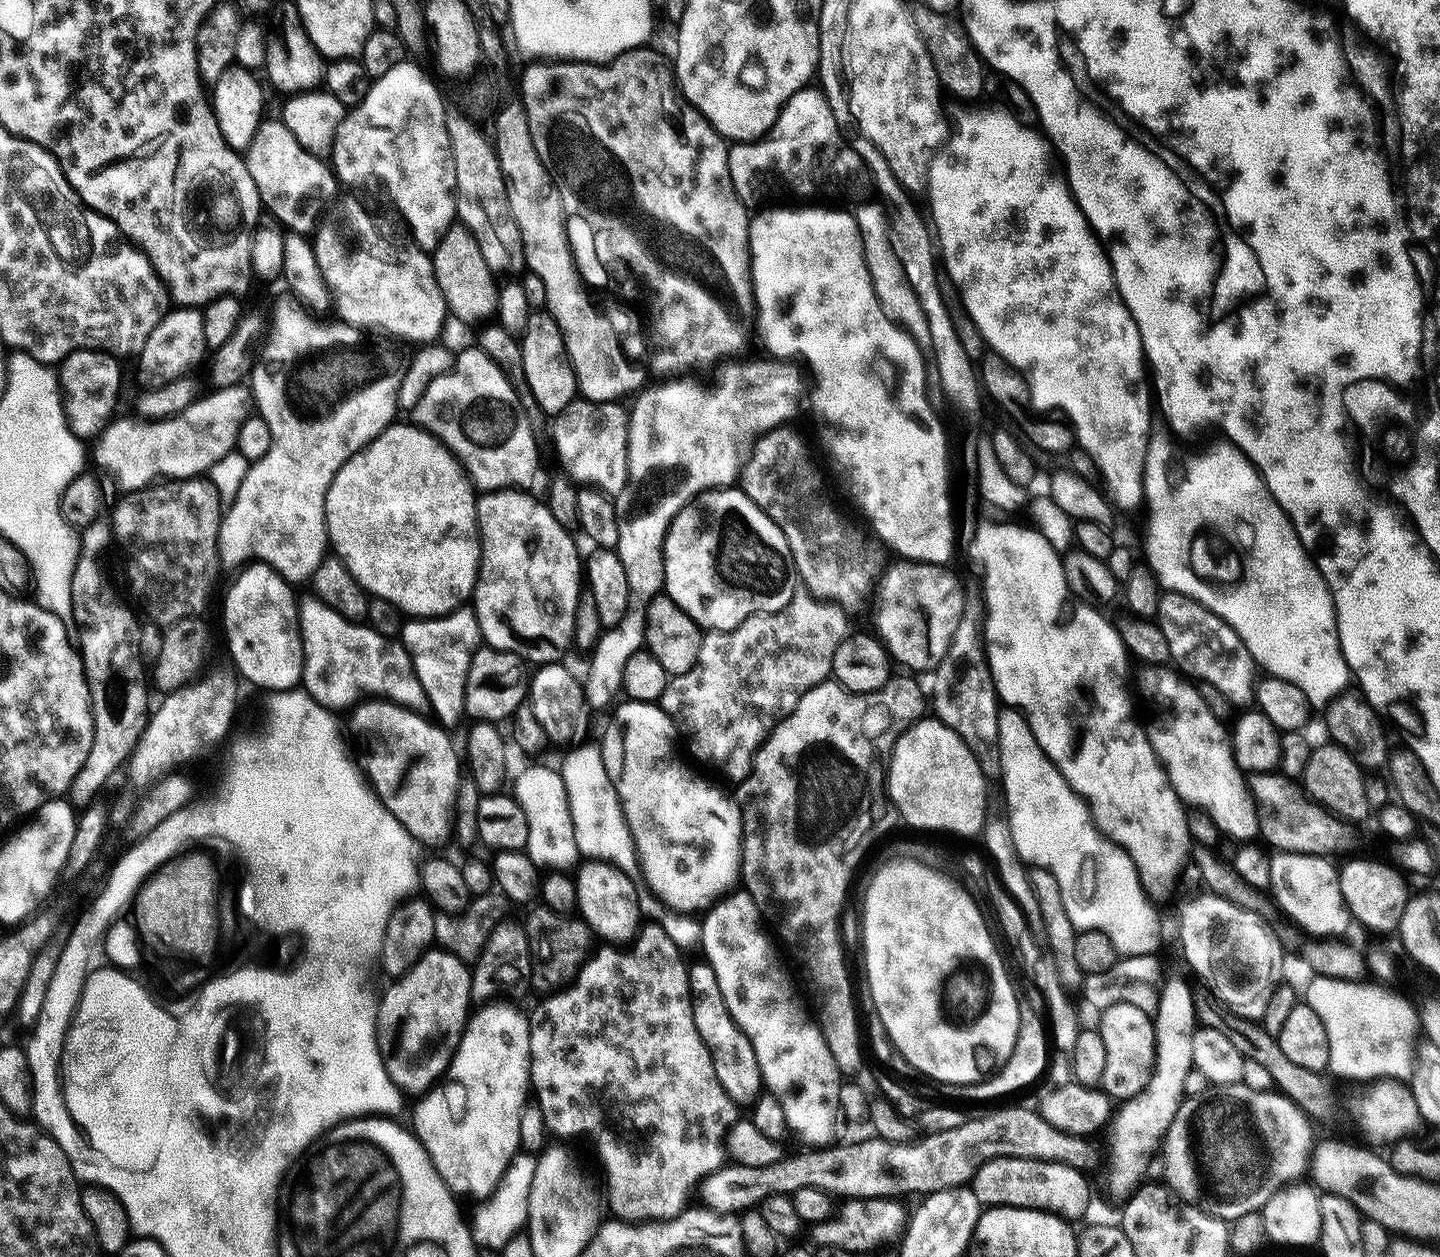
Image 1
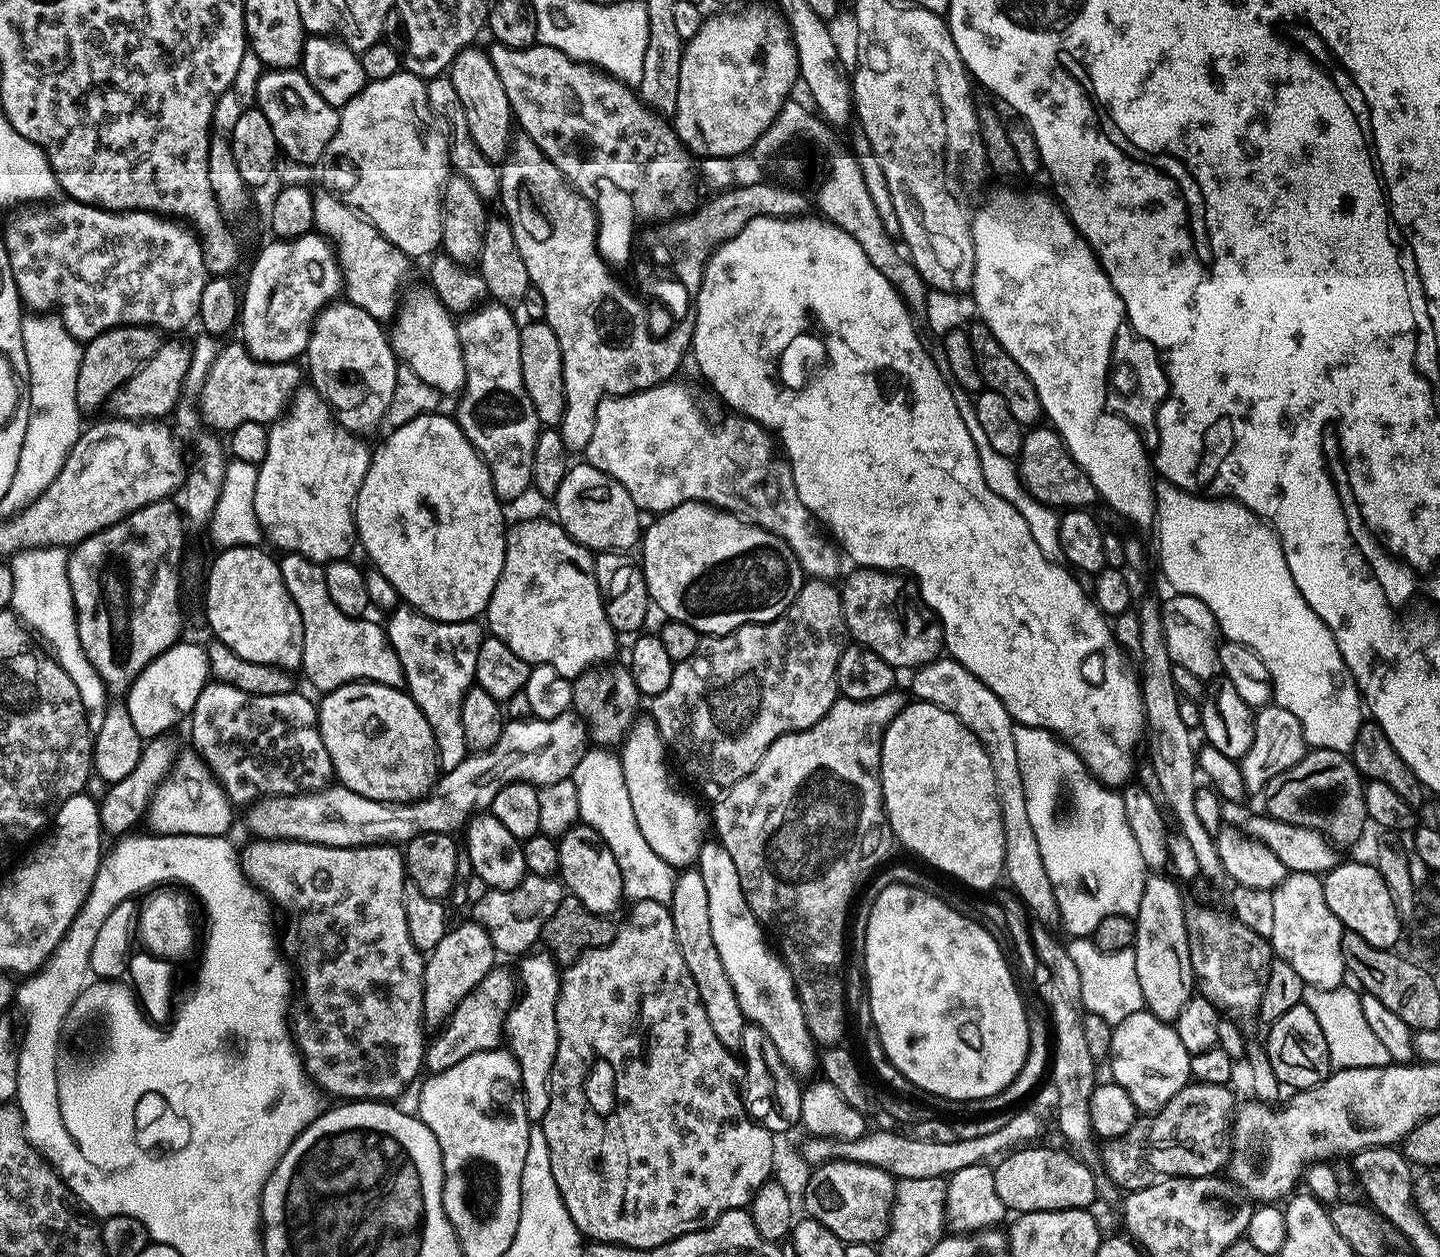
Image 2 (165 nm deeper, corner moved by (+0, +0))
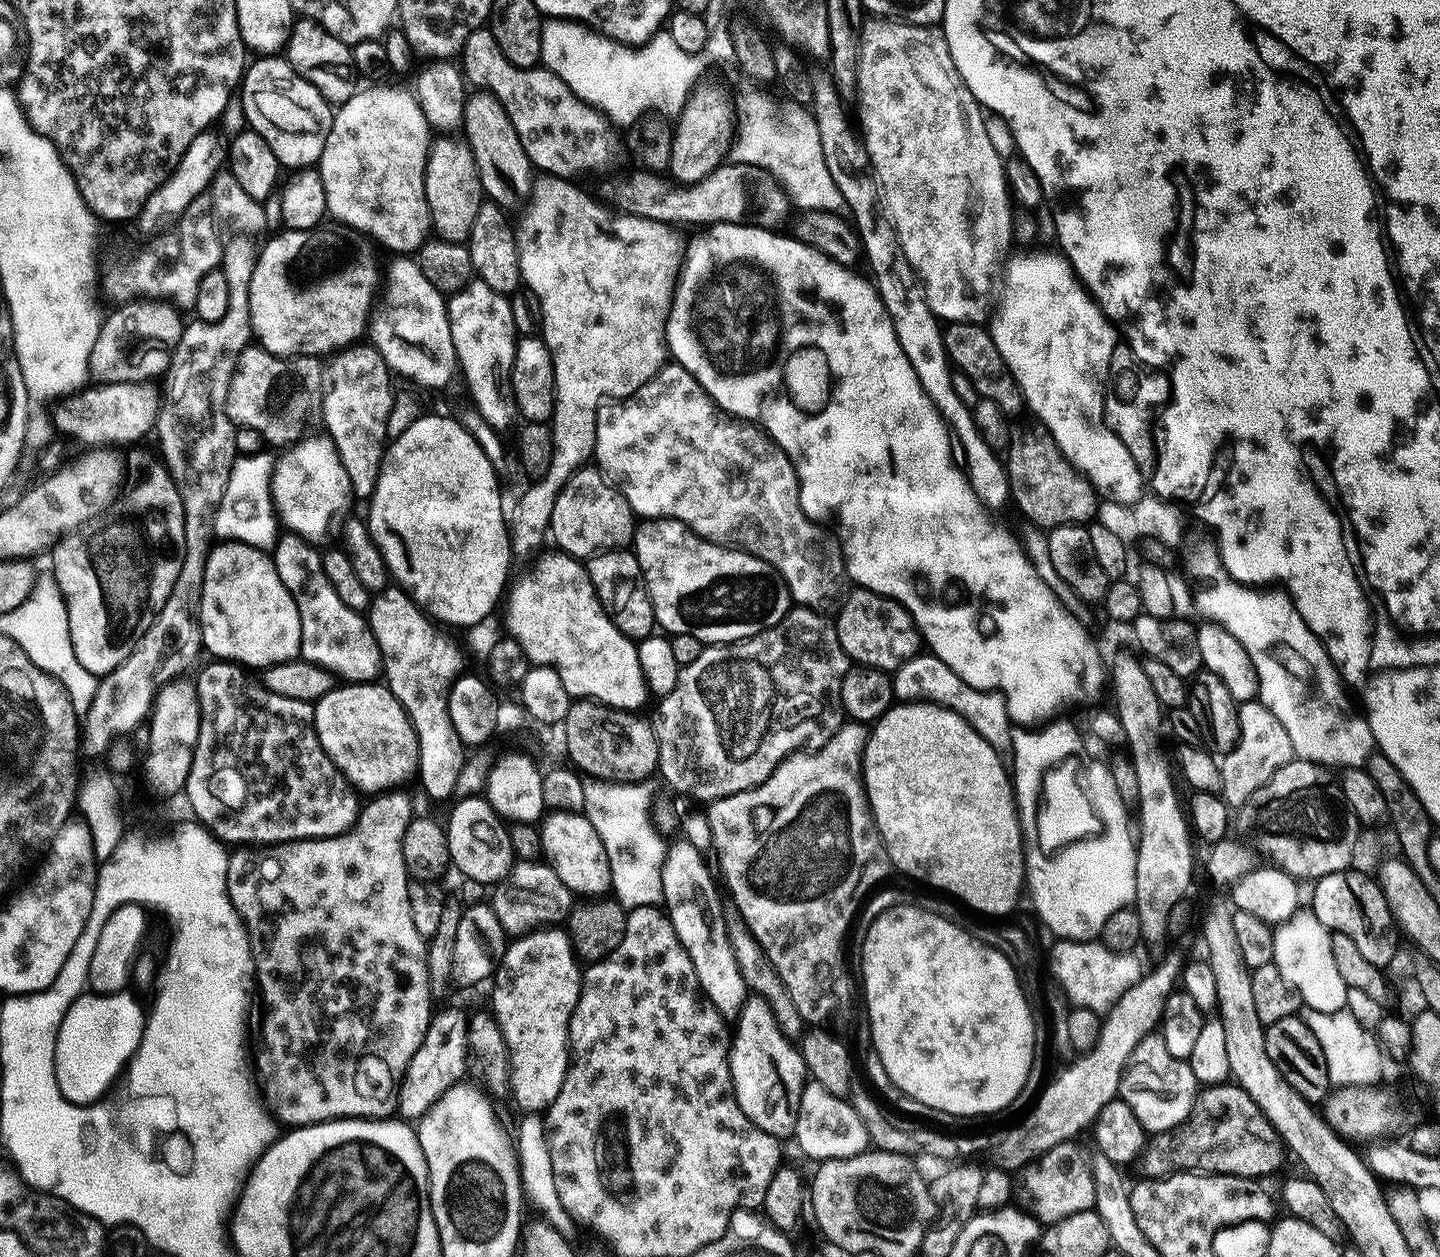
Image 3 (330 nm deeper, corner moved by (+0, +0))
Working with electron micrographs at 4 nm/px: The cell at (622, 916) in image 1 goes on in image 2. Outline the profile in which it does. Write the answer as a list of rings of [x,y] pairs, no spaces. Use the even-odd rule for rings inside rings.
[[[580,822],[558,840],[560,846],[559,879],[571,895],[586,906],[586,910],[596,912],[600,916],[608,916],[625,899],[622,886],[622,870],[618,870],[618,862],[614,862],[614,854],[610,854],[610,846],[602,842],[602,838]]]

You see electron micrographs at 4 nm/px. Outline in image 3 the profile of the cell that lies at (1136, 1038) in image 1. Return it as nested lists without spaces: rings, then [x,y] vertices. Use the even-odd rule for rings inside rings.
[[[1158,1034],[1147,1036],[1134,1050],[1124,1077],[1120,1080],[1119,1099],[1134,1110],[1145,1133],[1171,1132],[1192,1115],[1198,1099],[1198,1081],[1188,1060],[1179,1060],[1166,1050],[1166,1042]]]

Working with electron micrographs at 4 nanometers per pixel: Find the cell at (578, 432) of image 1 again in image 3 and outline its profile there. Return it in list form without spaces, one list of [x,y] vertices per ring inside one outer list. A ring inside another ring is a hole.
[[[675,362],[665,363],[664,367],[660,369],[659,372],[656,373],[654,378],[650,378],[650,382],[646,382],[646,386],[642,386],[633,394],[633,396],[625,396],[623,400],[618,400],[615,402],[605,402],[601,404],[600,408],[596,411],[596,451],[594,453],[595,463],[598,465],[601,472],[604,473],[605,476],[611,478],[618,485],[620,493],[626,498],[626,502],[631,506],[633,513],[637,517],[640,518],[663,518],[666,520],[681,520],[687,528],[690,529],[691,532],[696,533],[697,536],[701,536],[704,540],[709,540],[712,544],[723,544],[730,548],[738,548],[743,551],[749,552],[750,554],[754,554],[758,558],[762,558],[771,566],[771,568],[776,569],[779,572],[780,577],[784,580],[784,583],[788,585],[788,593],[792,595],[793,601],[797,605],[803,606],[805,608],[815,608],[817,610],[828,610],[824,608],[828,608],[833,604],[833,606],[839,605],[841,603],[842,597],[845,595],[846,587],[844,588],[844,584],[847,585],[849,583],[848,578],[848,570],[844,567],[844,550],[843,547],[837,539],[835,535],[832,536],[827,532],[823,527],[825,526],[823,523],[812,520],[807,514],[805,514],[802,508],[802,502],[800,501],[800,479],[796,476],[796,471],[794,470],[794,466],[790,462],[790,458],[786,453],[782,451],[772,441],[772,437],[768,435],[767,432],[761,430],[755,423],[745,422],[735,416],[732,416],[728,412],[723,412],[714,402],[711,400],[706,394],[706,390],[702,390],[702,386],[698,381],[694,378],[694,374],[690,374],[684,367]]]

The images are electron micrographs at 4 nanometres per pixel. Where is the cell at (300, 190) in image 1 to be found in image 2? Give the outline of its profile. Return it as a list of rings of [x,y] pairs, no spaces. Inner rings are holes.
[[[331,194],[313,195],[312,219],[315,231],[328,241],[336,253],[336,263],[340,266],[342,292],[347,303],[366,310],[375,320],[389,321],[398,306],[398,292],[400,282],[408,270],[410,257],[398,246],[394,246],[377,228],[354,211],[350,205],[343,204],[338,197]]]

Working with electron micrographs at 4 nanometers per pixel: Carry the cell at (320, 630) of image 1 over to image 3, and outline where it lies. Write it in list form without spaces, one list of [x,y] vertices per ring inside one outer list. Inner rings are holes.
[[[285,531],[270,552],[282,586],[290,590],[290,598],[294,598],[294,606],[298,606],[298,618],[302,622],[300,656],[339,674],[345,681],[375,681],[382,672],[378,642],[367,619],[350,610],[350,606],[338,598],[334,586],[330,586],[330,578],[326,578],[326,570],[322,570],[322,555],[316,548],[315,543]]]

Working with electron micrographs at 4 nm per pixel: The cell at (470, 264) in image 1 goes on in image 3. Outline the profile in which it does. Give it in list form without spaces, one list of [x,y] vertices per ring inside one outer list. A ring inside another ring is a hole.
[[[440,134],[431,141],[424,175],[426,202],[430,210],[432,227],[441,240],[465,243],[474,227],[474,218],[478,215],[478,206],[486,203],[484,187],[474,162],[474,154],[466,139],[454,134]]]

